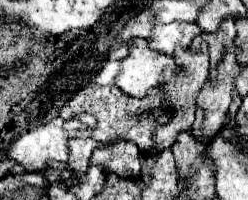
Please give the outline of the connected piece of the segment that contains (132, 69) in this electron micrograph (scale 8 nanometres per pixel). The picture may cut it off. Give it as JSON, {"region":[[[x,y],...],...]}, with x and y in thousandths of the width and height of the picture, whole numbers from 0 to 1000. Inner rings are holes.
{"region":[[[544,215],[488,305],[464,425],[528,485],[593,485],[601,445],[641,435],[665,405],[665,345],[722,355],[690,285],[617,255],[593,215]]]}

